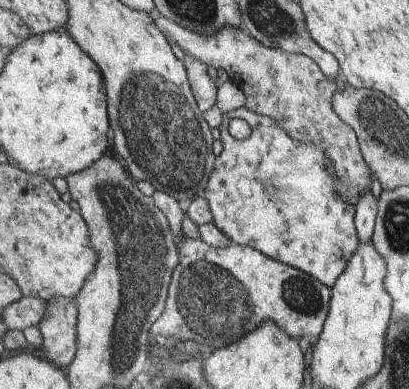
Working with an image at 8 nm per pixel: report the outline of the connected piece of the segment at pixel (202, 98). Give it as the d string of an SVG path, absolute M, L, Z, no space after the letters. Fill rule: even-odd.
M195 54L184 56L184 64L188 68L188 76L194 95L201 111L209 111L213 105L218 103L217 83L209 77L207 62L201 61Z

